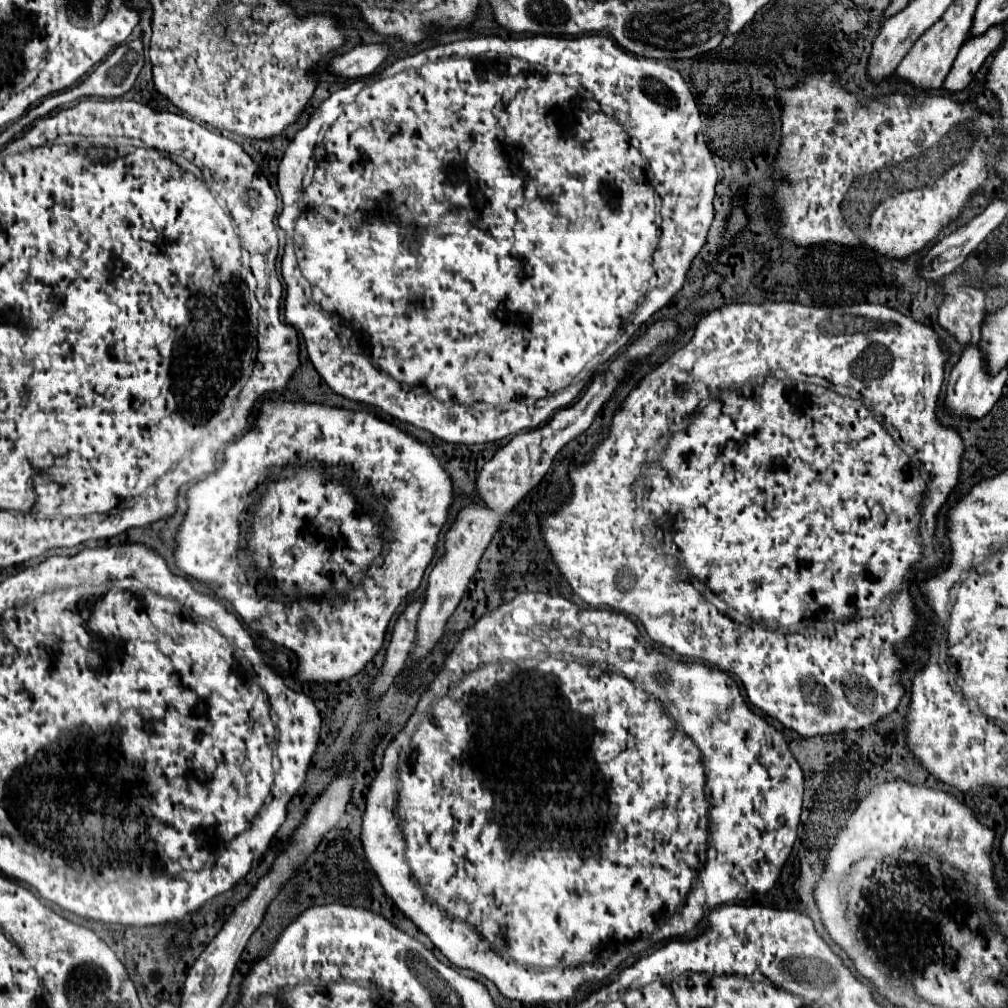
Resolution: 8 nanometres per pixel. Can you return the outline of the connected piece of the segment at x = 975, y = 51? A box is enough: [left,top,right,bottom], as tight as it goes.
[944,25,1004,91]

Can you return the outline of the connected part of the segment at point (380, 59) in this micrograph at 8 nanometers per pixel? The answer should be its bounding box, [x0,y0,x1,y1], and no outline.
[330,43,390,79]

